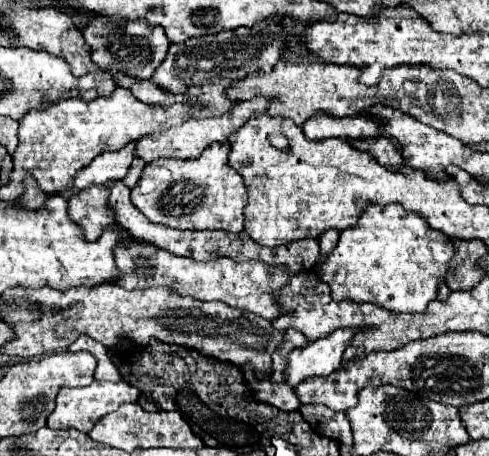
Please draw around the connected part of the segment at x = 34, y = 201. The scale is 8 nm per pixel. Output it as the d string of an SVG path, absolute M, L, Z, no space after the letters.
M30 176L24 180L24 188L26 188L26 192L20 198L18 206L24 206L24 208L40 208L44 204L44 200L48 198L40 190L36 190L36 180L32 180Z

